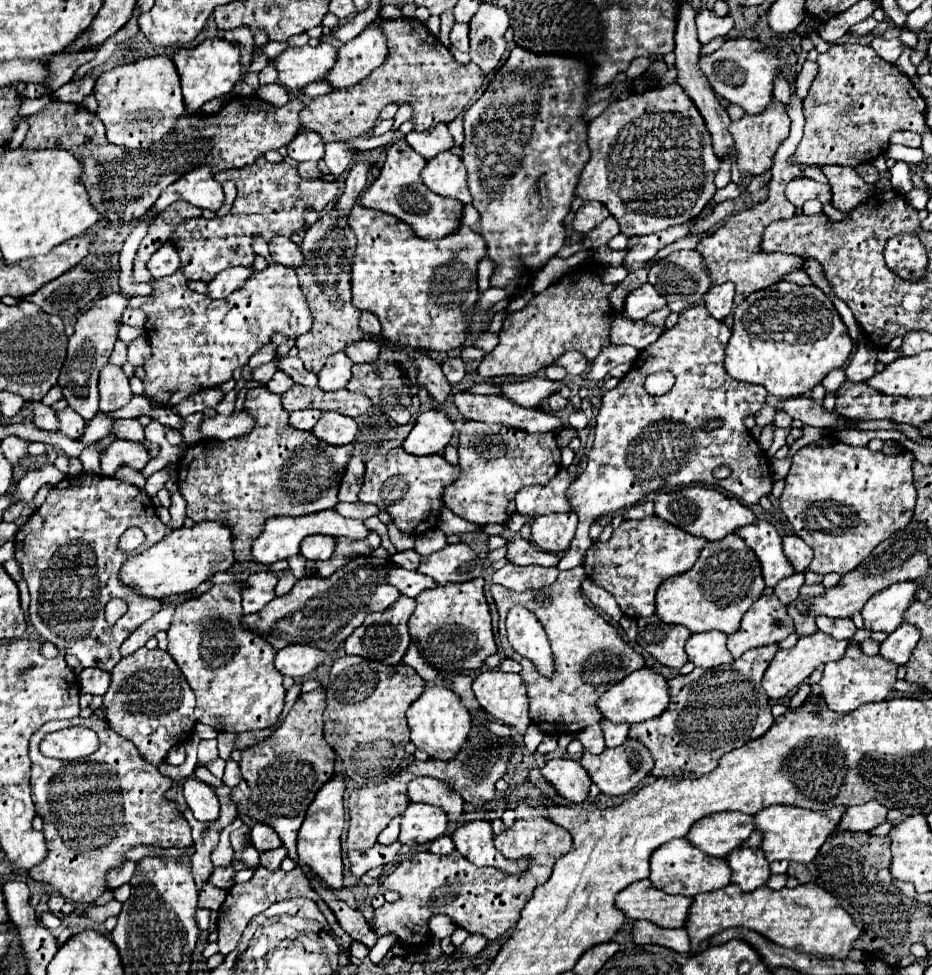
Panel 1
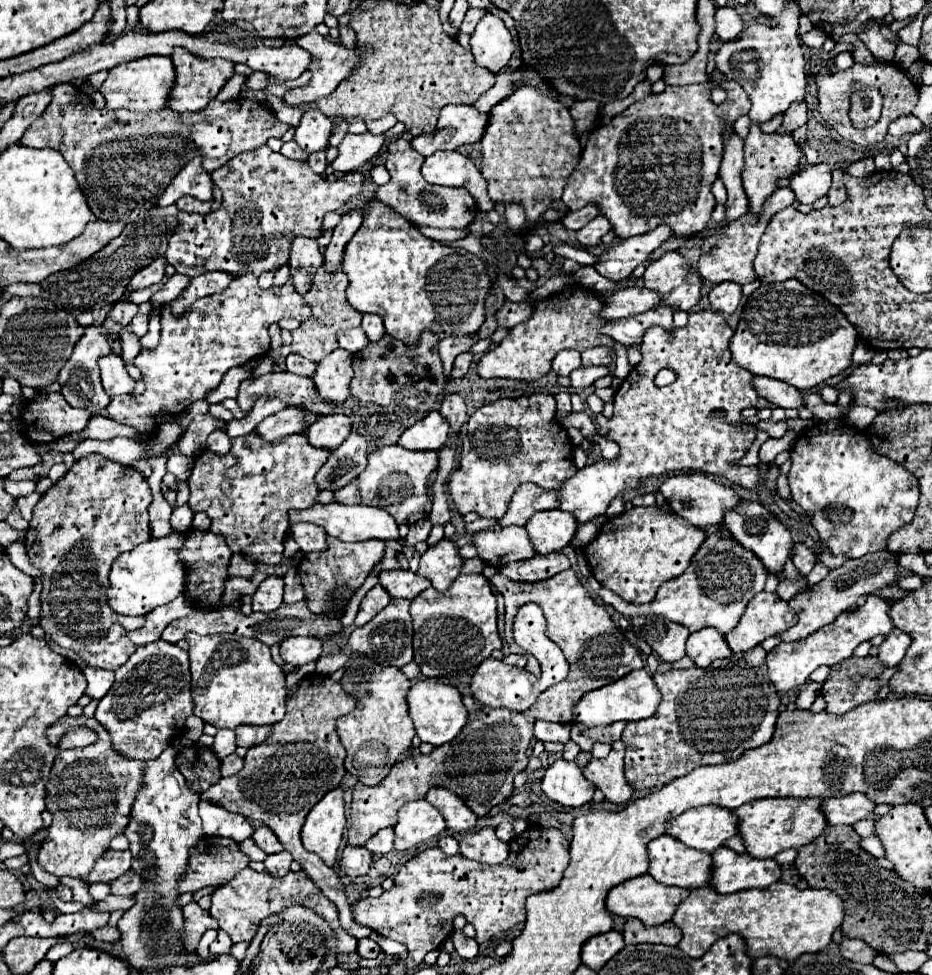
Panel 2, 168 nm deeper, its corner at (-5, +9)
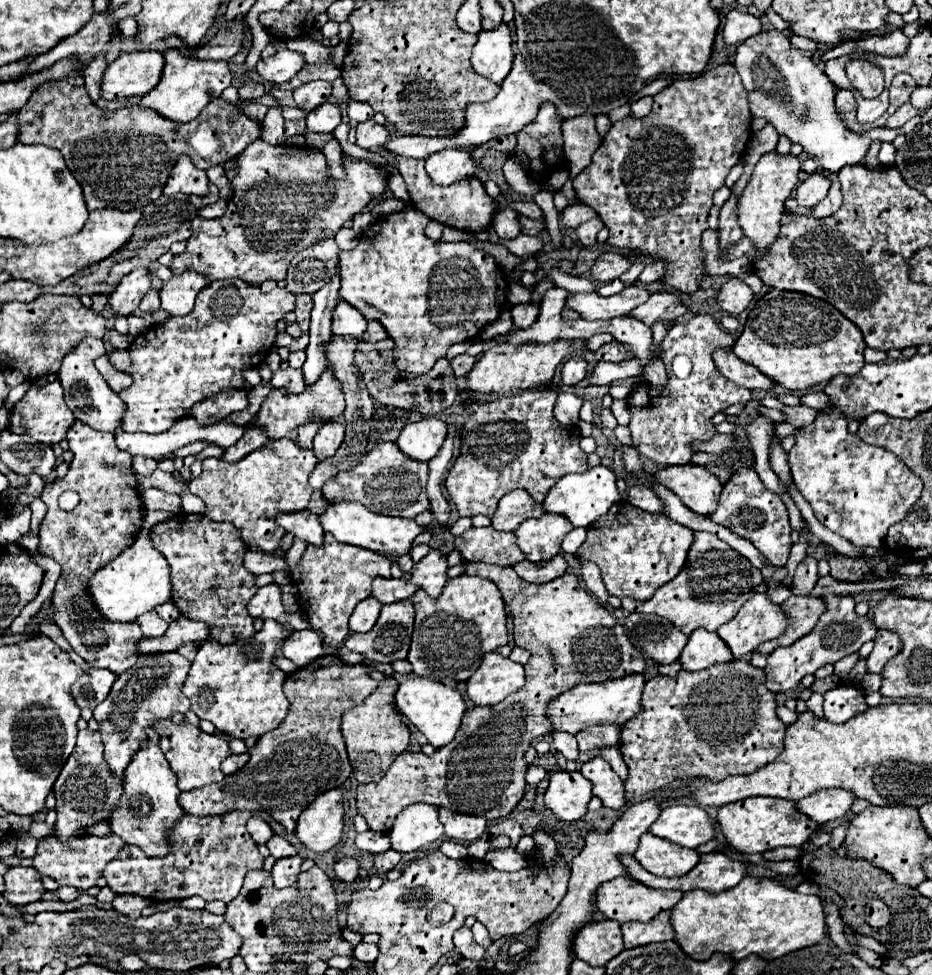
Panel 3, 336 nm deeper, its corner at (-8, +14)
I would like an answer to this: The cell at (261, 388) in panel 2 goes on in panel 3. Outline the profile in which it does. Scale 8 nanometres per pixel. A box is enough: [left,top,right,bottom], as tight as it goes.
[191,388,247,426]

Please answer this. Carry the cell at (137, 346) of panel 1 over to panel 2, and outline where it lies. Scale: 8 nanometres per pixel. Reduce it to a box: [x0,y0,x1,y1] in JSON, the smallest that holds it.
[128,313,148,339]

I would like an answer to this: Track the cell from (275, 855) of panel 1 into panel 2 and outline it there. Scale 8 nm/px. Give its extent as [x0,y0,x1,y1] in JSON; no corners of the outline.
[264,851,292,877]

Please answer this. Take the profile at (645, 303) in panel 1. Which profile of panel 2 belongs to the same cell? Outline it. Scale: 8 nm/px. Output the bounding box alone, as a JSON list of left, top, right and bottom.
[602,287,660,321]

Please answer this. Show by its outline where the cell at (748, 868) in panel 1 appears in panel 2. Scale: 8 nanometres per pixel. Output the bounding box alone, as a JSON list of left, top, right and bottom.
[710,847,780,893]

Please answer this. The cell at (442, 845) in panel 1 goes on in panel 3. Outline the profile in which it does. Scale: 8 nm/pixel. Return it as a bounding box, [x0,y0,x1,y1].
[439,840,467,860]

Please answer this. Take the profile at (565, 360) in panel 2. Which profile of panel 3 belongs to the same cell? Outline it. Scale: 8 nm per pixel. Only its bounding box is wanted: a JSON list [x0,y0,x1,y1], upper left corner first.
[561,356,587,386]

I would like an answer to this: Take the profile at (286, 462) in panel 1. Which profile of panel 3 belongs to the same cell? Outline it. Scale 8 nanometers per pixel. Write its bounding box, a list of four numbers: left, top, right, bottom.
[189,440,317,552]

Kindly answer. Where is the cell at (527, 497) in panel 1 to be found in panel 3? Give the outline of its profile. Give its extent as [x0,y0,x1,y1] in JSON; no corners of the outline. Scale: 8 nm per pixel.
[491,490,543,532]

